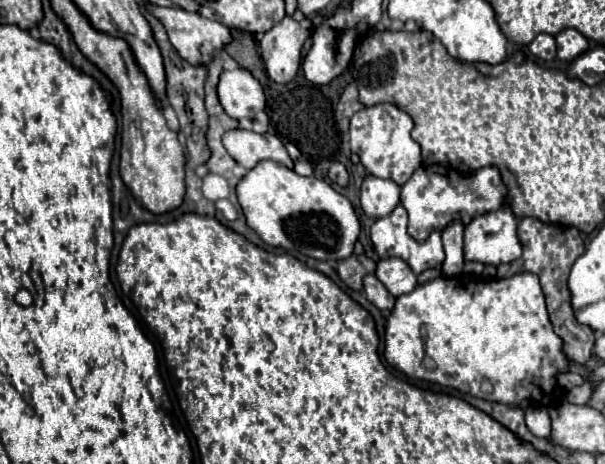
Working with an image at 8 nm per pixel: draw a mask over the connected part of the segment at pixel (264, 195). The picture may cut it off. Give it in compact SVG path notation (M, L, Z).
M259 162L237 186L237 198L243 206L247 224L273 248L299 252L303 256L327 262L335 268L339 260L353 254L359 238L359 220L353 204L337 194L327 182L315 176L305 178L277 162Z

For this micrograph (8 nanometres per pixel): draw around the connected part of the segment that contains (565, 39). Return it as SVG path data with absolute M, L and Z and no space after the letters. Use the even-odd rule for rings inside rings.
M573 28L559 32L555 40L557 40L557 56L561 60L575 60L579 54L583 54L589 48L589 40Z

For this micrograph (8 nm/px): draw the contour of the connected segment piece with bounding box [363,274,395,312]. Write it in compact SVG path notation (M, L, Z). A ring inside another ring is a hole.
M369 274L369 276L365 276L365 294L367 294L367 300L371 302L371 304L375 304L379 310L393 310L393 304L395 304L395 296L391 296L389 292L387 292L387 288L373 276L373 274Z

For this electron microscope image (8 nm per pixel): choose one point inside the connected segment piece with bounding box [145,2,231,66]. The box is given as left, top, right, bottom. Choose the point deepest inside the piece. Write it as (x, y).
(195, 37)

